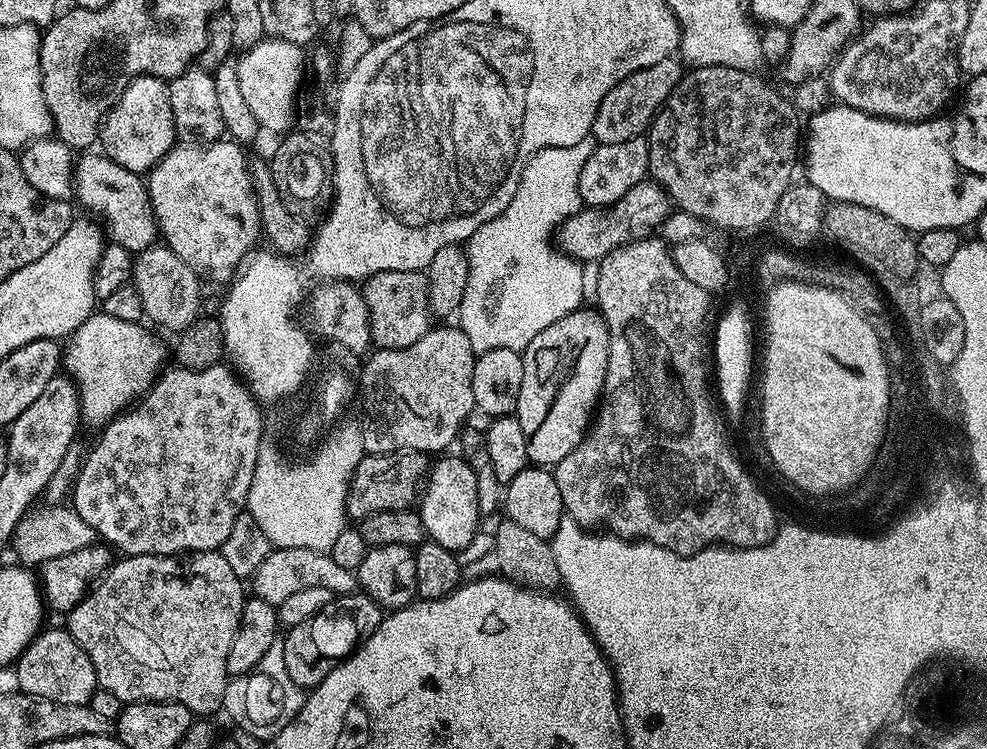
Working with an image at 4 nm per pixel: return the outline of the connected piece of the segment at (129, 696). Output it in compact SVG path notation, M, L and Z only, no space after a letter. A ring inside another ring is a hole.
M218 550L193 552L187 558L124 556L117 559L89 588L88 595L67 613L66 631L86 650L90 662L94 662L97 685L114 694L114 698L124 704L172 700L208 718L213 715L211 712L219 713L224 703L224 691L230 679L226 657L230 655L230 642L234 642L245 599L245 581L230 570Z

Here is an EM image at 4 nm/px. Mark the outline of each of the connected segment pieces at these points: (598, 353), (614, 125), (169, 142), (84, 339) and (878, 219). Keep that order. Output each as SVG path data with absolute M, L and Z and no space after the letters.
M581 306L575 312L566 314L566 318L558 318L558 322L554 322L554 326L546 326L546 330L542 330L538 334L538 338L534 338L534 342L530 342L530 346L525 348L522 353L524 357L522 362L522 390L518 390L518 402L514 415L517 422L522 426L522 434L528 440L526 442L526 454L533 465L555 466L558 462L562 462L562 458L566 458L566 454L573 452L584 440L584 434L588 431L590 421L597 411L598 401L604 390L606 366L608 365L608 331L606 330L606 322L600 317L599 311L595 307L588 307Z
M669 58L662 62L654 62L654 66L646 66L634 74L630 74L618 86L614 86L602 98L598 106L598 114L592 123L591 139L597 144L610 142L626 142L635 136L644 136L648 125L656 117L656 112L666 102L666 98L678 86L682 75L682 64L679 59Z
M139 76L126 86L122 98L108 111L98 137L103 155L126 170L147 174L171 148L177 147L174 110L170 110L168 81L157 76Z
M96 310L67 337L62 348L62 368L76 384L80 394L80 418L85 425L108 424L135 404L161 375L164 359L170 356L169 349L168 352L164 349L151 327L144 327L143 323L122 322L110 318L103 310Z
M841 200L829 203L824 209L822 232L825 237L828 235L838 247L845 248L861 264L859 265L861 269L869 268L869 270L864 269L869 273L880 271L888 282L911 281L916 268L918 269L913 233L907 228L898 226L894 218L886 218L886 214L878 210L870 210L866 206Z

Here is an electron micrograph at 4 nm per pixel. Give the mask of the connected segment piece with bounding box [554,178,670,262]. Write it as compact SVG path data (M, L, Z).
M651 179L641 180L638 186L630 186L618 202L605 208L581 207L570 218L561 222L554 240L559 251L565 256L581 262L599 262L606 254L618 250L618 246L628 244L631 240L647 240L666 219L670 211L670 201L663 188Z

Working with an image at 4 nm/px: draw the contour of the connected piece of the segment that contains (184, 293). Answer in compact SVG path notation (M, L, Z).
M153 246L139 253L132 266L130 282L138 290L138 298L142 298L145 317L149 321L152 319L153 325L161 324L164 328L179 330L190 326L190 322L194 322L201 315L201 277L166 246Z

